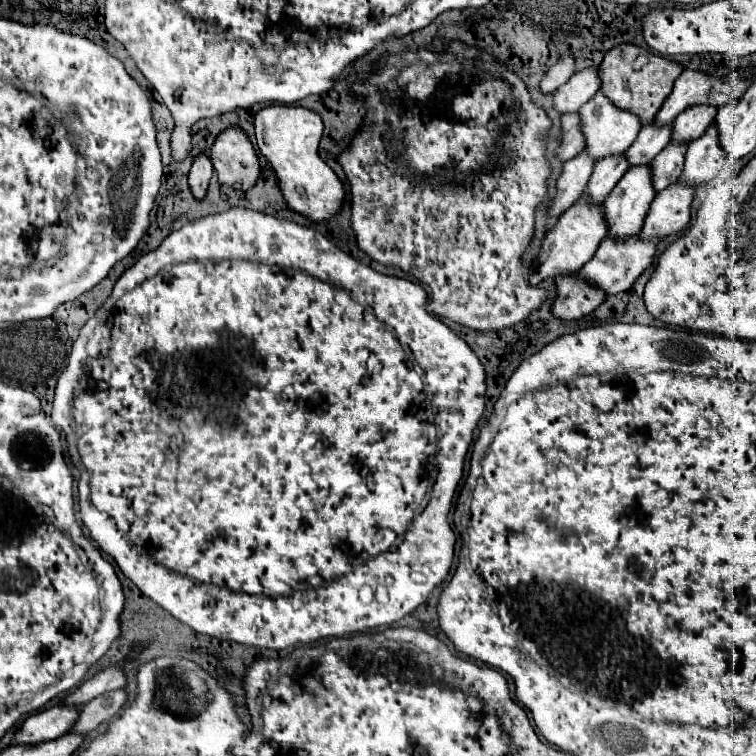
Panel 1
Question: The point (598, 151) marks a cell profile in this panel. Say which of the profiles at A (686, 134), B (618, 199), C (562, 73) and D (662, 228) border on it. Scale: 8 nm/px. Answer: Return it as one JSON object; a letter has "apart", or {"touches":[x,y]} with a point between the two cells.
{"A":"apart","B":"apart","C":"apart","D":"apart"}

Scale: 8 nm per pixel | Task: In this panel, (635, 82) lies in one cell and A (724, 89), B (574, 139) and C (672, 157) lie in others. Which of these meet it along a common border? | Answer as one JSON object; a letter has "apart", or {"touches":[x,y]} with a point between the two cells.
{"A":{"touches":[667,95]},"B":"apart","C":"apart"}

